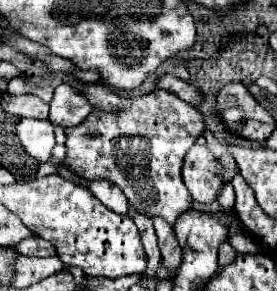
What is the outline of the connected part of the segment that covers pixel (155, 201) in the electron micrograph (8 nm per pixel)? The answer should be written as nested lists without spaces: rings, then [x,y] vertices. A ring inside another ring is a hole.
[[[74,83],[74,87],[84,97],[88,97],[88,103],[94,107],[94,113],[90,113],[80,125],[66,129],[68,153],[66,153],[64,165],[68,167],[68,171],[82,179],[106,179],[110,183],[116,183],[136,211],[148,217],[158,215],[166,219],[170,225],[174,225],[176,219],[192,207],[192,201],[190,201],[192,197],[186,185],[182,183],[180,169],[182,169],[184,155],[204,131],[202,115],[192,105],[188,105],[186,101],[178,99],[174,93],[164,89],[158,89],[140,97],[122,97],[102,89],[100,85]]]

